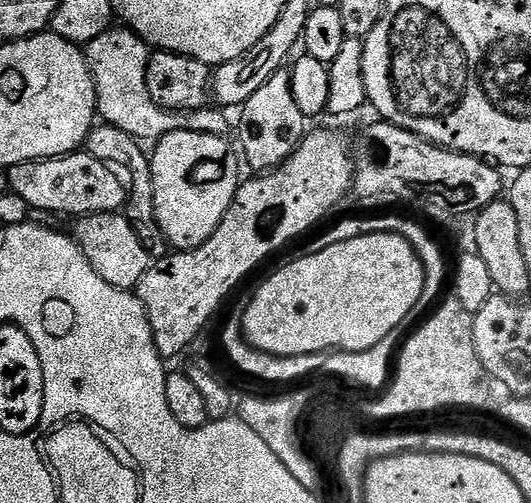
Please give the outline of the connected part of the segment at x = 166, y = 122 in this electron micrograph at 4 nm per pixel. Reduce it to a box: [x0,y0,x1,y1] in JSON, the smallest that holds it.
[84,26,198,142]

